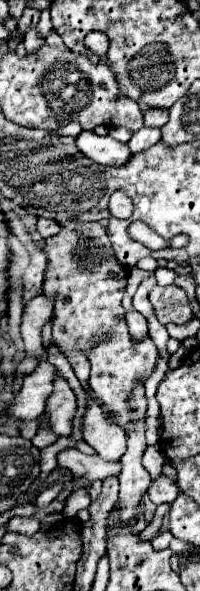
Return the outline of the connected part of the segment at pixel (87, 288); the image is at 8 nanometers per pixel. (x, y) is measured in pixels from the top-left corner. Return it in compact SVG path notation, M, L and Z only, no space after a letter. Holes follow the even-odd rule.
M107 221L79 223L77 229L61 227L59 235L45 239L45 253L47 271L43 293L53 297L53 339L65 355L77 347L79 353L89 359L91 389L101 403L109 407L117 425L127 427L131 419L131 391L135 389L135 383L147 381L155 371L159 351L151 337L133 339L127 331L125 309L121 305L127 287L127 267L113 257ZM93 339L97 339L97 343L93 343Z

